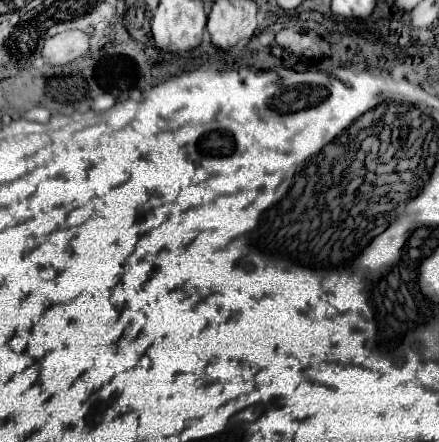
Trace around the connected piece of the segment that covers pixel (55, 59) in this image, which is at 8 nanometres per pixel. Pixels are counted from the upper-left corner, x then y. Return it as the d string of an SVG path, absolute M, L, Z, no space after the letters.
M65 31L43 43L41 57L47 59L49 65L67 65L73 59L81 57L89 49L89 35L83 31Z

